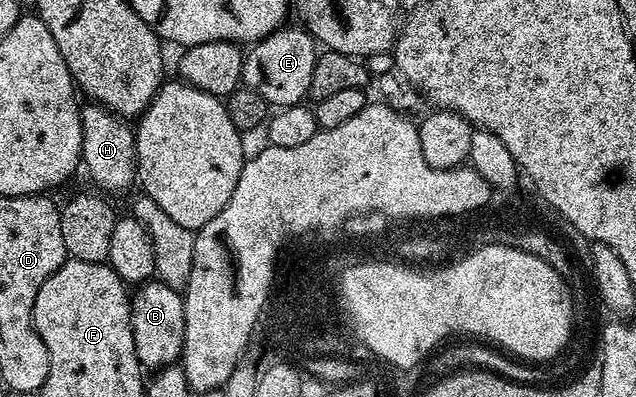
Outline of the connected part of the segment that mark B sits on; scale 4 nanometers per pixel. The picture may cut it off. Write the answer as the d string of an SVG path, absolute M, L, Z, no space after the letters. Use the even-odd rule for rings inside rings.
M157 278L138 285L131 296L131 325L137 358L144 369L158 370L176 363L185 342L185 306L180 289L165 286Z

